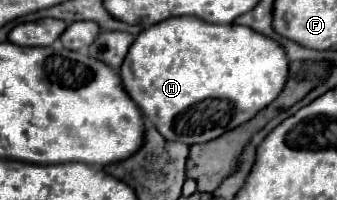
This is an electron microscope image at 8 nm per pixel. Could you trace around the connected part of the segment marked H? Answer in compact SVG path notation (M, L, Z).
M174 17L144 29L136 37L122 63L120 77L128 95L142 109L144 117L148 117L162 133L162 137L194 145L212 141L226 131L236 129L272 103L288 81L288 59L282 45L252 31L250 27L240 27L236 23L212 25L198 17Z

